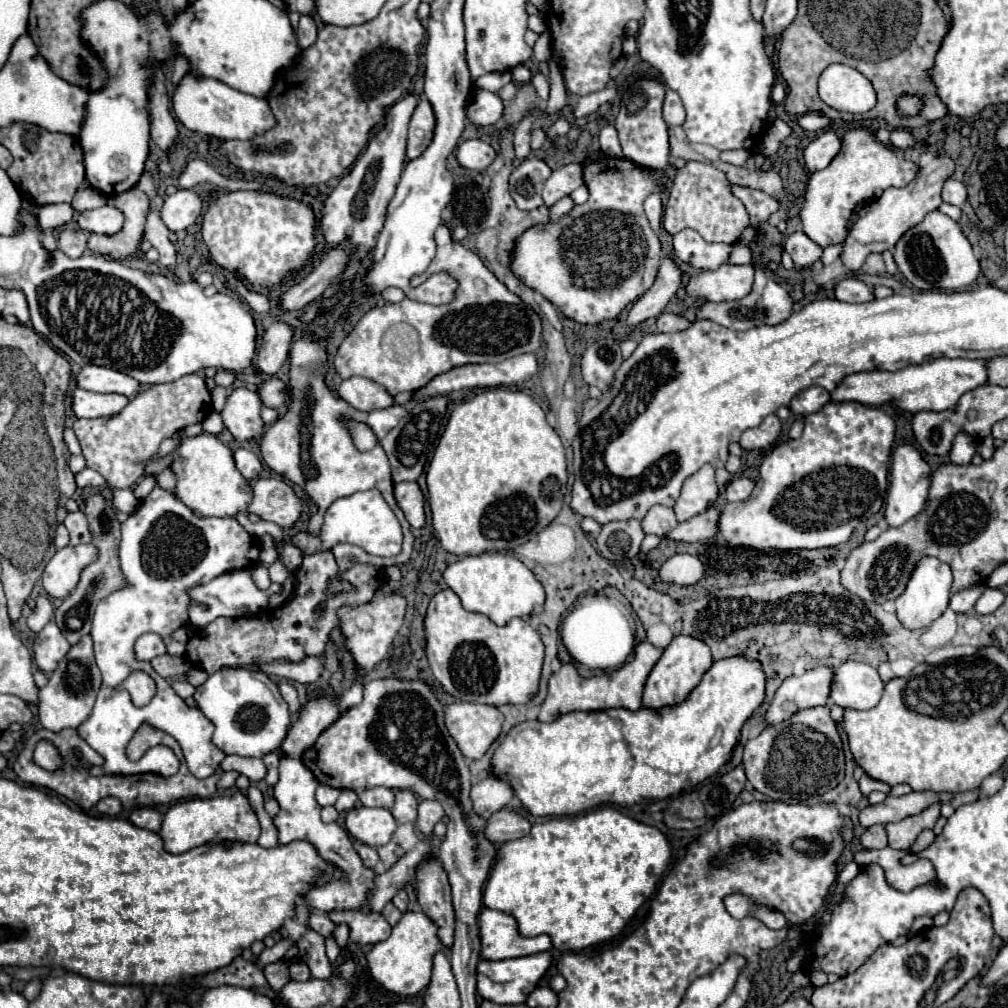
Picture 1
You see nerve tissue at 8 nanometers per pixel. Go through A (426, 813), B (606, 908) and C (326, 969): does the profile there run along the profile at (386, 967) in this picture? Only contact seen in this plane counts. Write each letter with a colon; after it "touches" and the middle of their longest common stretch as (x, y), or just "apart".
A: apart
B: apart
C: apart

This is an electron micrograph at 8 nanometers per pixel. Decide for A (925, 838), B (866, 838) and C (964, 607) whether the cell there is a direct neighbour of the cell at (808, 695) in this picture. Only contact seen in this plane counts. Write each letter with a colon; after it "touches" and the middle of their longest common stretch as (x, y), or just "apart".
A: apart
B: apart
C: apart

